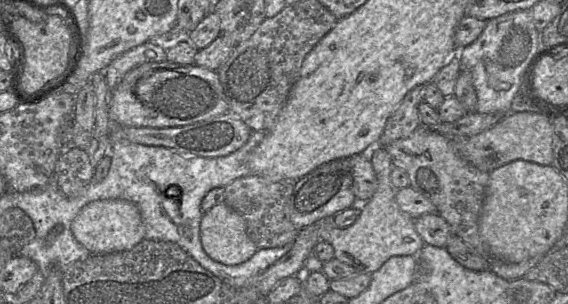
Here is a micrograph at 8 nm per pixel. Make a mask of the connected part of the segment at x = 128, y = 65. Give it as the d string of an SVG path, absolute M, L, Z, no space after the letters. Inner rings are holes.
M145 42L138 45L127 52L116 57L111 63L103 69L105 81L110 92L112 92L122 81L127 72L133 68L140 66L147 62L163 62L166 61L166 49L164 46L155 47L155 42ZM147 50L152 50L156 56L148 60L145 57Z

